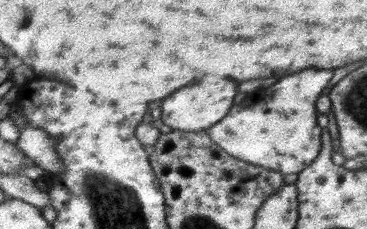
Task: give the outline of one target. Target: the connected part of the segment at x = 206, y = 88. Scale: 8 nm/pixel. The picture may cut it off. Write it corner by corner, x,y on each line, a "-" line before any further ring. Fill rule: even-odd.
209,74
209,76
201,78
197,84
193,84
193,86
185,86
185,88
173,92
169,98
162,100
160,106
160,119
165,125
180,131
207,130
211,125
219,123
219,120
222,120
229,113
229,109
235,104
233,98
239,98
239,96
235,96
235,94
237,94
237,88
239,88
239,82
229,80
229,78
217,78
217,76
211,76
211,74

